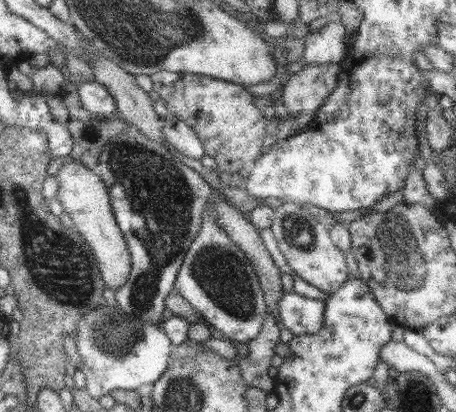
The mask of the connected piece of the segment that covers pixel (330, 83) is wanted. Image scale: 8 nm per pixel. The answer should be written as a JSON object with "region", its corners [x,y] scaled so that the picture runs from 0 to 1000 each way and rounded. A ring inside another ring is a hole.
{"region":[[[671,153],[660,172],[640,182],[616,235],[616,248],[636,267],[636,282],[647,289],[658,269],[695,272],[735,216],[746,172],[739,153]]]}

